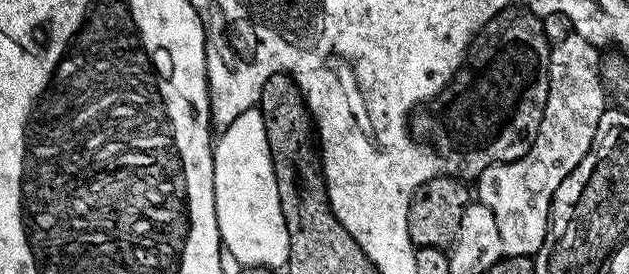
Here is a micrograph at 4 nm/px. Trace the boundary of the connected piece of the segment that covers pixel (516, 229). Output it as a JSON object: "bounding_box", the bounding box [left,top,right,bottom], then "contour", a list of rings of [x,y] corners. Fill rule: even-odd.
{"bounding_box":[477,34,609,257],"contour":[[[576,34],[565,38],[565,42],[554,45],[551,48],[551,56],[547,59],[549,94],[545,102],[545,114],[541,118],[541,130],[537,130],[537,138],[533,146],[520,160],[489,166],[477,178],[478,203],[484,204],[492,211],[506,255],[534,257],[539,247],[545,242],[547,225],[551,219],[553,194],[557,186],[561,186],[564,178],[578,166],[581,158],[585,158],[593,142],[593,134],[597,134],[597,122],[601,122],[603,113],[609,107],[609,93],[600,69],[597,67],[600,60],[600,49],[586,38]]]}

